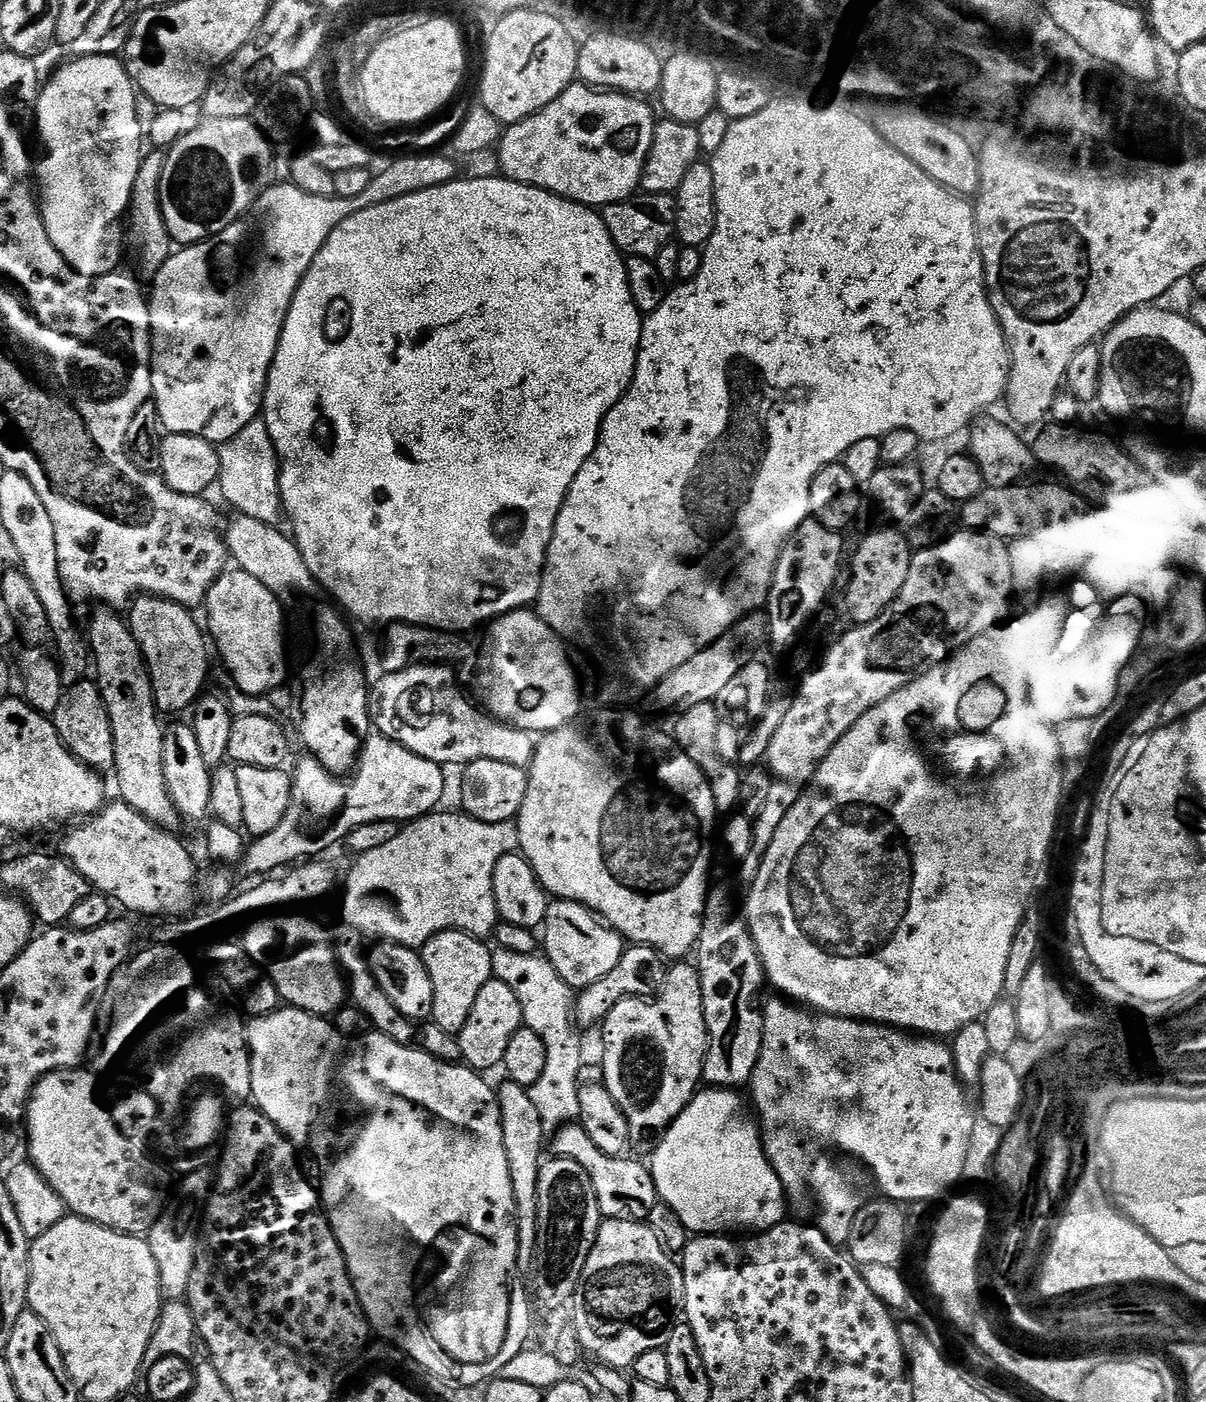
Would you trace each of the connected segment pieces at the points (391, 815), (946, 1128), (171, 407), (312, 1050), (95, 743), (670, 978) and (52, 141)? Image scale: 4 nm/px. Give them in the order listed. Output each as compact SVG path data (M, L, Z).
M369 735L354 771L347 778L327 772L313 756L301 756L296 772L291 773L290 806L282 822L270 834L255 837L242 853L242 865L252 878L264 878L285 866L323 857L327 848L334 847L339 840L347 841L348 834L366 822L411 822L441 807L445 769L385 736Z
M775 998L762 1008L764 1017L764 1033L762 1034L762 1050L758 1058L758 1066L752 1075L750 1091L751 1103L758 1117L760 1130L764 1138L764 1153L774 1166L778 1178L782 1178L784 1193L788 1195L788 1203L796 1208L815 1227L826 1234L826 1238L837 1246L847 1245L850 1238L850 1226L869 1200L883 1198L885 1200L936 1200L947 1188L961 1183L966 1166L966 1150L970 1150L970 1134L974 1134L978 1116L968 1105L969 1093L961 1084L954 1070L952 1049L947 1043L936 1038L921 1038L904 1030L897 1030L879 1024L870 1024L859 1020L846 1020L841 1016L825 1016L812 1010L805 1010L784 998Z
M290 182L273 183L256 197L256 202L247 218L235 220L230 226L226 226L226 230L204 240L201 244L189 244L173 251L171 258L162 266L162 270L158 270L158 274L151 281L152 292L150 288L148 309L152 327L152 399L156 402L156 409L165 433L200 436L203 440L209 440L211 444L219 446L234 438L234 434L238 434L242 426L250 426L250 422L254 422L261 415L264 406L264 387L268 384L268 371L278 350L286 314L290 310L292 299L306 270L310 270L310 262L314 262L318 250L322 250L324 245L325 233L316 232L316 208L318 201L314 198L314 194L306 194L306 190L298 190L298 186Z
M281 1006L270 1016L258 1016L249 1019L246 1024L248 1030L248 1053L250 1054L250 1086L252 1087L251 1103L259 1108L270 1122L278 1126L278 1130L291 1144L296 1145L297 1149L304 1150L309 1148L314 1155L320 1159L320 1164L324 1167L324 1188L322 1184L322 1203L327 1215L330 1226L338 1238L338 1246L346 1258L348 1273L352 1279L354 1290L358 1294L360 1304L367 1315L369 1325L380 1336L385 1336L389 1345L401 1348L405 1352L408 1360L418 1362L418 1366L427 1373L428 1376L437 1376L440 1380L451 1382L453 1385L483 1385L493 1378L499 1377L512 1358L518 1353L523 1352L529 1343L528 1335L532 1332L532 1308L533 1301L530 1299L529 1289L526 1287L526 1280L520 1277L522 1265L518 1258L518 1226L516 1225L516 1207L514 1206L514 1182L510 1182L510 1162L506 1158L506 1142L502 1142L502 1110L498 1106L496 1097L496 1088L488 1085L483 1075L474 1068L469 1068L463 1063L457 1062L451 1064L445 1060L434 1058L426 1054L421 1048L413 1048L410 1044L399 1044L394 1042L394 1038L386 1038L379 1034L369 1034L359 1038L344 1036L336 1029L335 1023L331 1019L322 1016L312 1016L309 1012L303 1012L291 1006Z
M83 678L78 683L63 689L56 701L56 713L50 719L62 742L88 768L108 774L116 767L114 762L114 730L110 726L110 714L95 679Z
M692 962L673 963L655 998L618 1002L604 1020L602 1031L603 1086L626 1114L633 1145L651 1145L682 1114L702 1084L708 1031L699 967Z
M91 56L69 59L61 64L47 77L40 97L36 99L36 132L48 155L41 160L39 157L34 164L40 216L44 220L46 234L50 234L50 242L54 242L64 261L83 276L105 276L117 271L122 264L122 245L126 240L122 221L128 211L128 203L132 201L134 178L138 178L142 159L137 95L127 67L116 56Z

